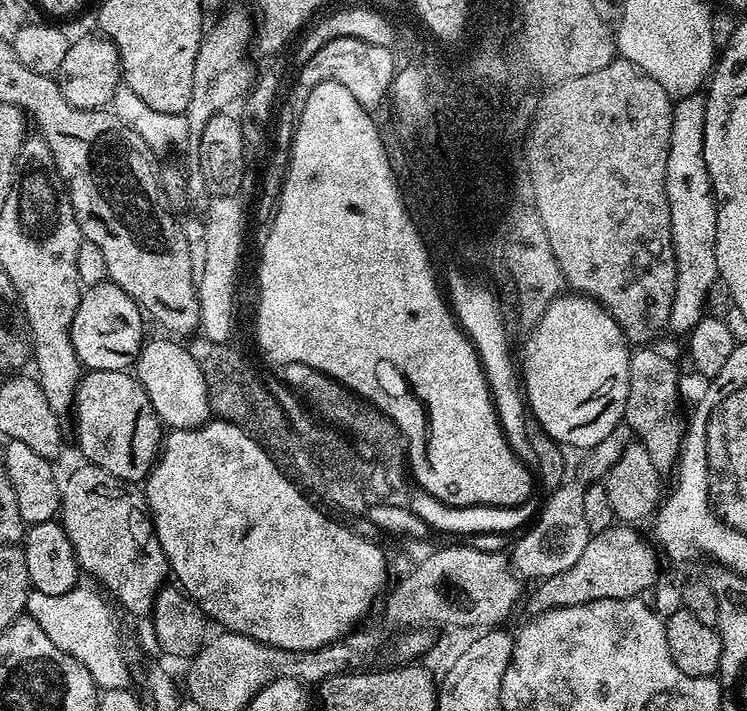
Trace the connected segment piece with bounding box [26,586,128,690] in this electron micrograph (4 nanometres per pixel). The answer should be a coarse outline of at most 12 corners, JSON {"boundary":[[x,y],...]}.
{"boundary":[[32,590],[26,612],[97,689],[128,676],[120,624],[96,592]]}

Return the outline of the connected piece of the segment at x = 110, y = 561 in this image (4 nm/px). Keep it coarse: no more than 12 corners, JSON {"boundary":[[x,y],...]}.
{"boundary":[[80,462],[58,516],[85,577],[147,617],[170,569],[143,491]]}

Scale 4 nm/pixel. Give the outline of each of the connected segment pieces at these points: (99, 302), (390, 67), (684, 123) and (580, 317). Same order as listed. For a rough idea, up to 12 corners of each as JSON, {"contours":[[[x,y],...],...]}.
{"contours":[[[117,284],[85,287],[70,330],[93,372],[131,369],[140,305]],[[334,38],[299,65],[292,112],[338,82],[369,114],[389,103],[397,53]],[[706,99],[675,101],[663,157],[682,334],[720,271]],[[561,294],[524,344],[531,415],[587,450],[622,424],[630,345]]]}

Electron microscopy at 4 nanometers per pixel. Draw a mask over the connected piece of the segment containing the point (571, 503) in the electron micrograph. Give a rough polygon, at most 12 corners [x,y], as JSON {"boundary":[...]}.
{"boundary":[[584,488],[549,493],[510,552],[539,582],[578,562],[591,540]]}

